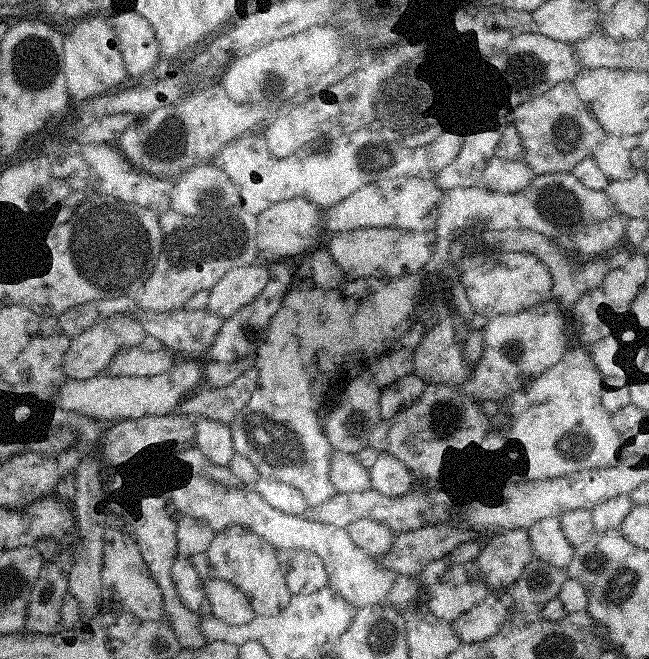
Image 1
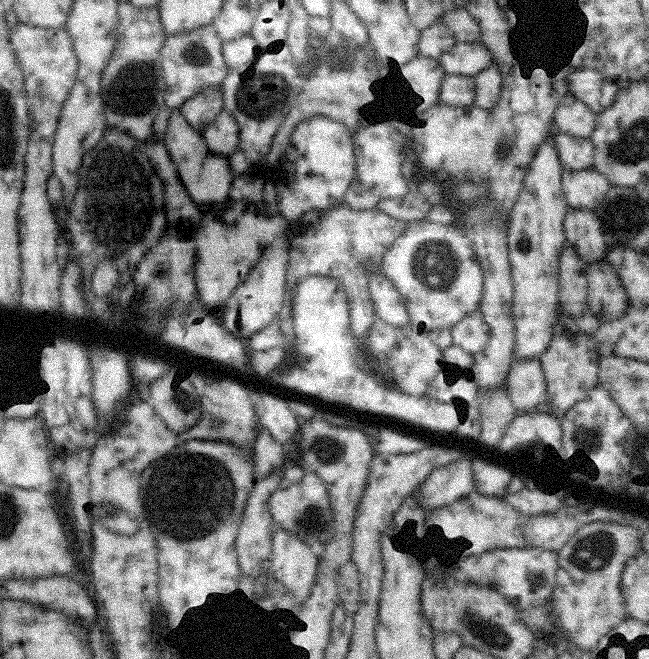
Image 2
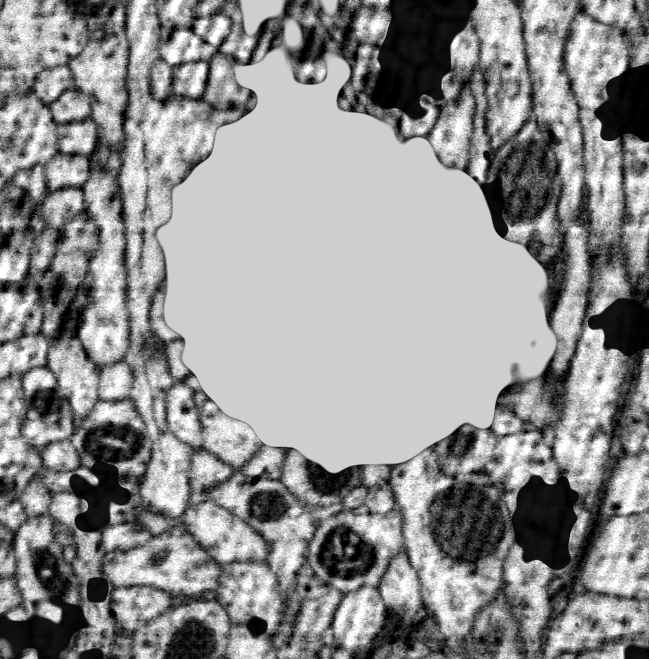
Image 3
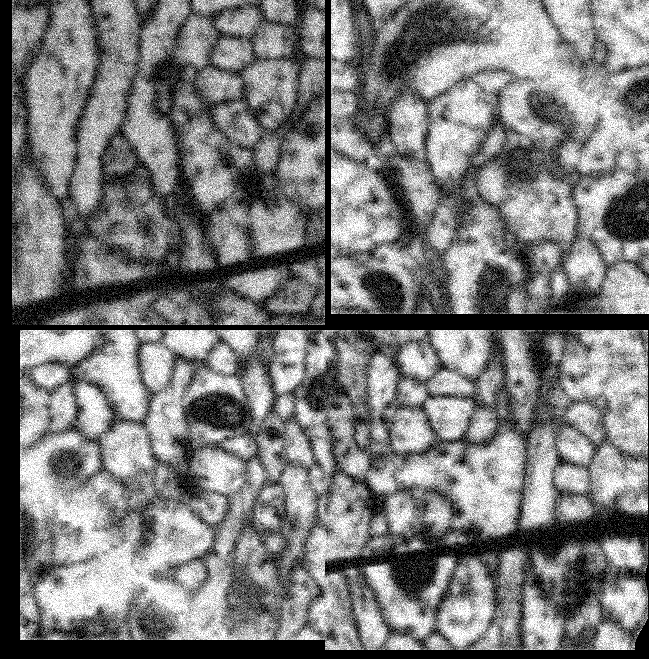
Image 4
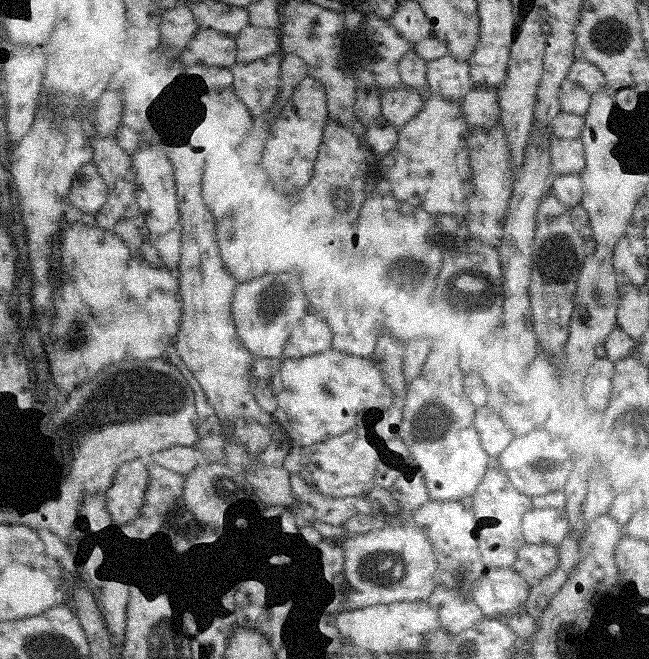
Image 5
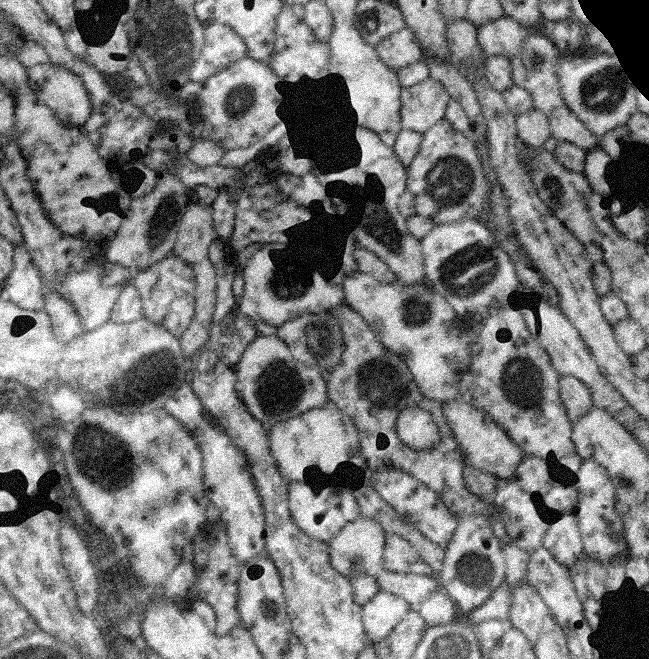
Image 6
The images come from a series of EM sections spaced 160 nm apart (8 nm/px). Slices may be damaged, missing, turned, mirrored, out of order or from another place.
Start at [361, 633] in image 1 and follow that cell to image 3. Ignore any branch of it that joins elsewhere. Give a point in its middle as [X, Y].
[10, 360]

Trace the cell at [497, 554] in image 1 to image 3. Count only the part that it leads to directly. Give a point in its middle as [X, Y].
[61, 205]

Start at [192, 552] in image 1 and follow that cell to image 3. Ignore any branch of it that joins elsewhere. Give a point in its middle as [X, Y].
[166, 144]

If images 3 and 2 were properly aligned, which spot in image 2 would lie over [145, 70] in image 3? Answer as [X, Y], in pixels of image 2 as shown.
[499, 84]

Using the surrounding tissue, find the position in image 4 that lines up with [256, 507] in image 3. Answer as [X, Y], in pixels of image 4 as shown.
[75, 464]

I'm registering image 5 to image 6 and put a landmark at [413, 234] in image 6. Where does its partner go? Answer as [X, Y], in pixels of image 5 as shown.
[462, 368]

